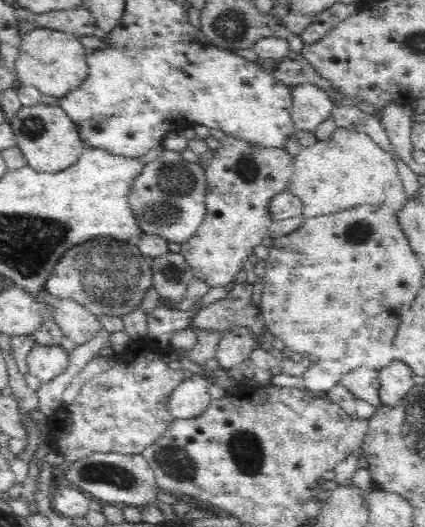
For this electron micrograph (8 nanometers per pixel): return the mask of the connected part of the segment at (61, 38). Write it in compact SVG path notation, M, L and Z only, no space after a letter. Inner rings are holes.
M38 27L22 36L20 53L16 58L16 75L22 86L34 86L44 95L55 98L64 98L74 91L88 77L88 62L84 52L84 46L80 42L81 37L65 31L58 31L48 27Z

